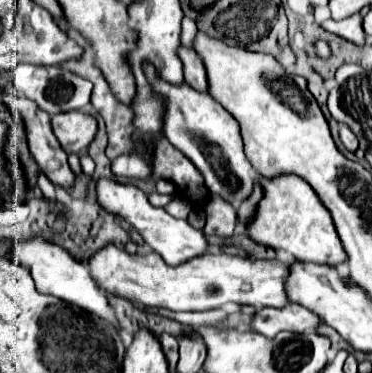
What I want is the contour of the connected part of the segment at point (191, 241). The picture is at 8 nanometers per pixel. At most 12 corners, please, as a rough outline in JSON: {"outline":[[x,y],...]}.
{"outline":[[97,179],[101,209],[169,265],[207,253],[203,231],[131,183]]}

